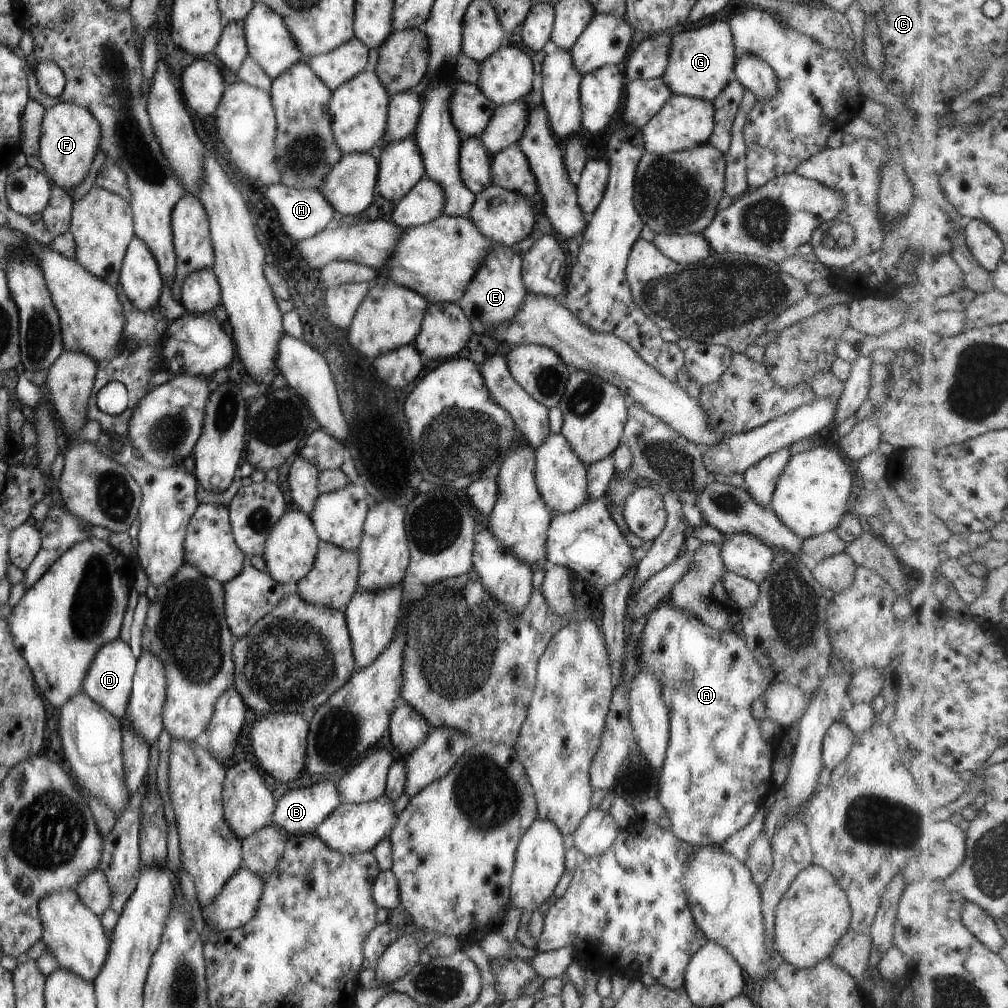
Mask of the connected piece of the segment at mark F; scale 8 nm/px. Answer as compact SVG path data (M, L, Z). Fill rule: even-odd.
M63 102L45 109L39 128L38 158L55 186L74 188L85 178L99 147L99 132L99 124L81 106Z

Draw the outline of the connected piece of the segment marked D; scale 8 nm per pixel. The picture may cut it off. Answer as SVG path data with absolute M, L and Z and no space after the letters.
M119 639L110 641L97 650L93 656L89 668L85 672L85 678L81 682L82 692L96 704L99 704L110 715L121 719L127 708L127 700L131 694L132 677L136 664L135 658L131 655L128 644L121 642Z

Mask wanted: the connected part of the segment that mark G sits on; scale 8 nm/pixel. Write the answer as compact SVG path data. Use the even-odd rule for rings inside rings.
M725 22L683 30L671 37L669 58L661 78L672 95L682 95L712 103L733 77L734 48L731 30Z

